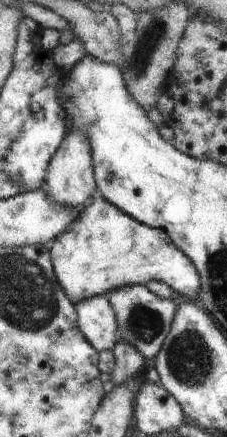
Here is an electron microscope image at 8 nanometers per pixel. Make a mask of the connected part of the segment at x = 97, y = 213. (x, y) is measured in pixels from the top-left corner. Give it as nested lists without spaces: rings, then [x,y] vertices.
[[[103,197],[91,198],[81,207],[72,226],[51,241],[49,247],[57,280],[74,305],[125,285],[144,285],[153,280],[165,283],[187,299],[198,301],[199,272],[172,243],[168,233],[132,219]]]

